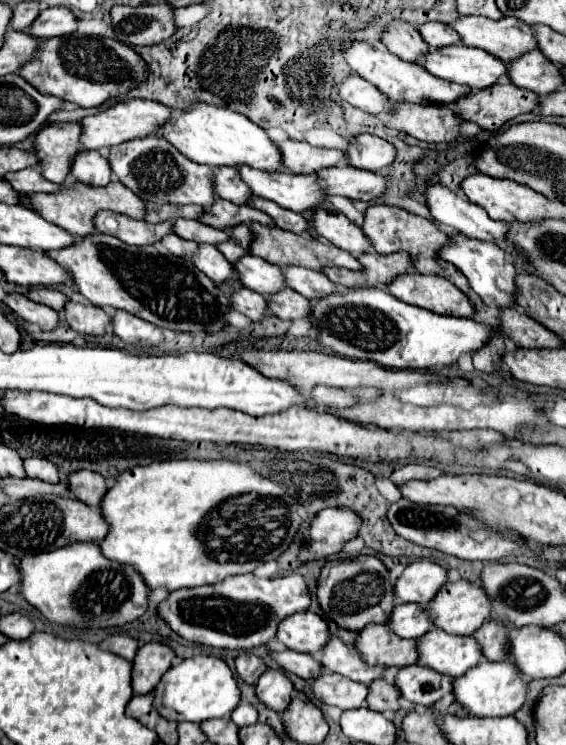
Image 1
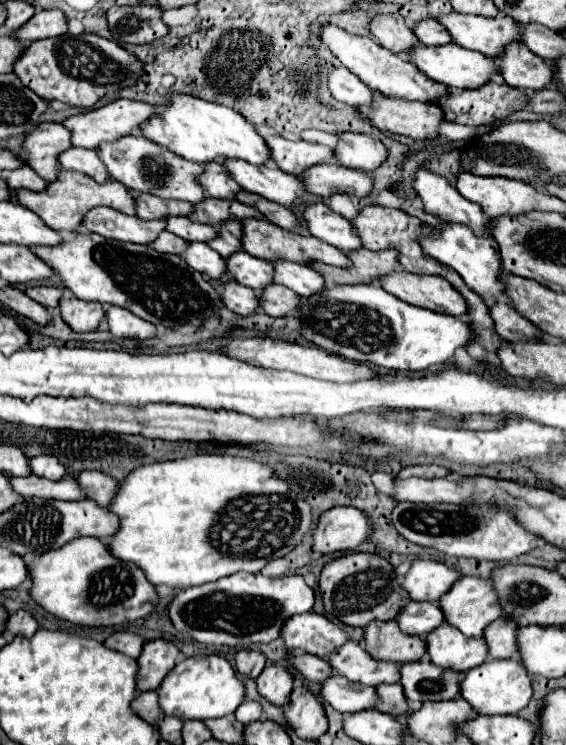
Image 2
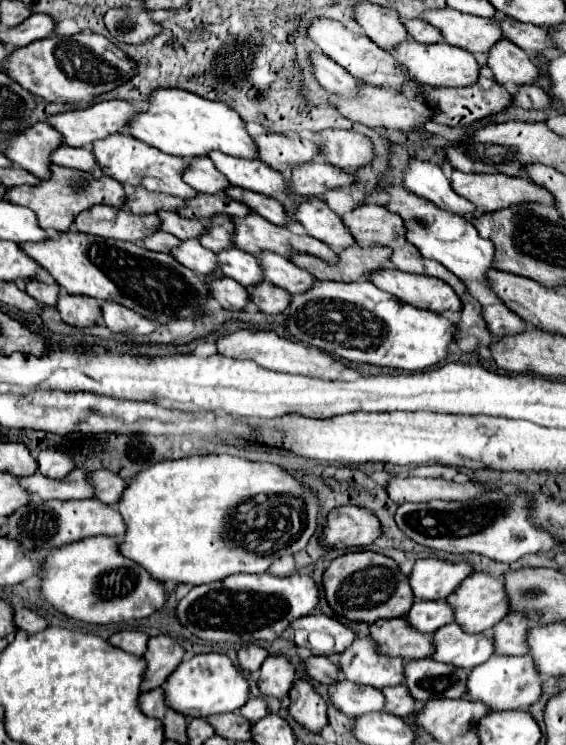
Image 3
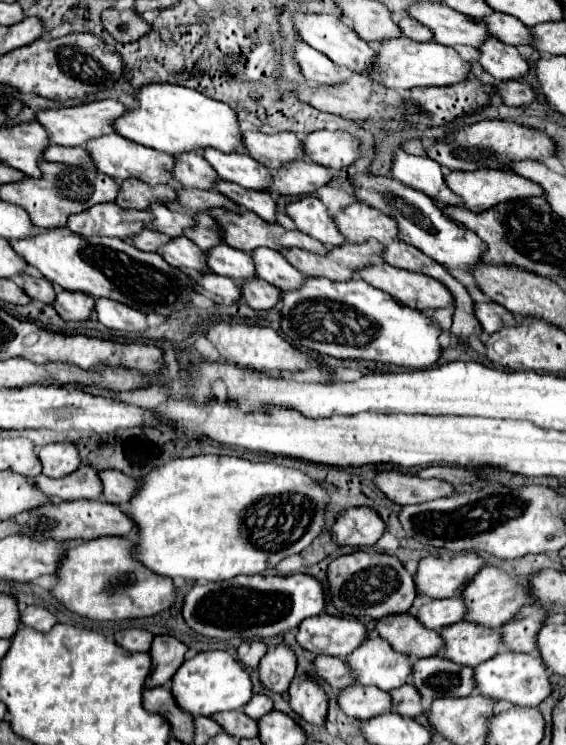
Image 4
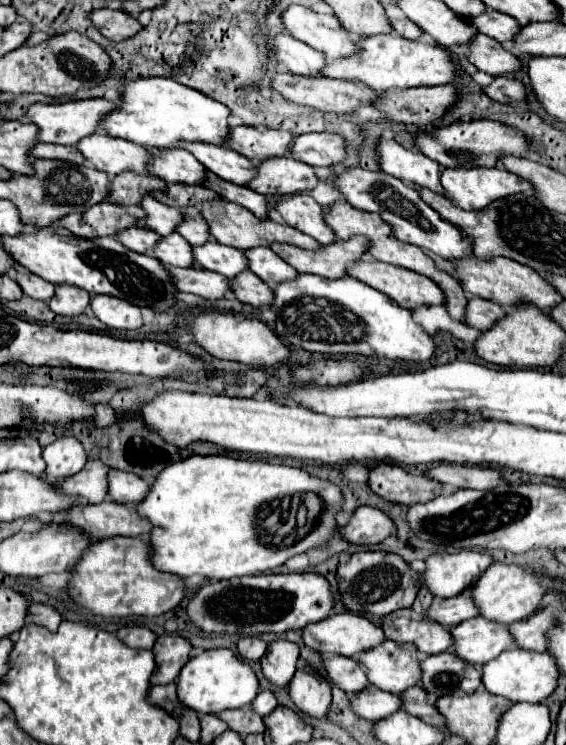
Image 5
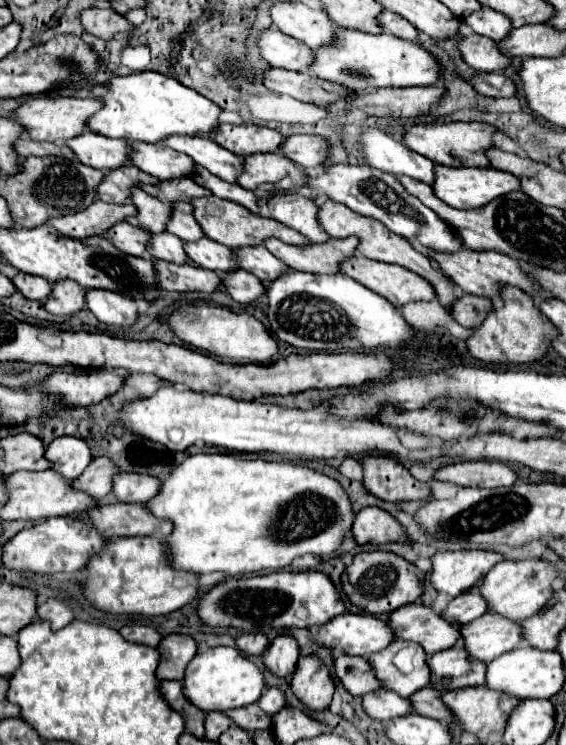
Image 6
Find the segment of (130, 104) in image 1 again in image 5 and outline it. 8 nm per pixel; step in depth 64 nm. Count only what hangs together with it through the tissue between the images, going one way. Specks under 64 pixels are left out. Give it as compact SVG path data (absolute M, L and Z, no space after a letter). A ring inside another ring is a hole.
M90 98L90 100L70 100L70 102L58 102L58 104L32 104L26 108L26 120L38 126L38 140L40 142L52 142L62 146L74 146L76 140L94 134L98 130L100 116L108 114L112 108L116 108L114 102L104 98Z

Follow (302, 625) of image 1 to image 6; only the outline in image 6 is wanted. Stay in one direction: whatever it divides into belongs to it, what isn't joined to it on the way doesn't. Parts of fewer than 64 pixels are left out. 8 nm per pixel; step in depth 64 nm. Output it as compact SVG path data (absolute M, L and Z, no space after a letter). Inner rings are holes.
M342 614L314 634L318 644L352 656L372 656L396 640L388 622L372 614Z

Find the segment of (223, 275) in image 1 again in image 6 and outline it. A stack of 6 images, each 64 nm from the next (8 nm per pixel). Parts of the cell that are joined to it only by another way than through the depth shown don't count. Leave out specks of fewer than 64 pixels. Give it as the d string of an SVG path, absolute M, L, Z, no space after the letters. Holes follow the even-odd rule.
M170 232L152 234L150 240L148 240L148 254L152 258L176 262L176 264L186 262L184 248L182 248L182 240L178 236L174 236L174 234L170 234Z

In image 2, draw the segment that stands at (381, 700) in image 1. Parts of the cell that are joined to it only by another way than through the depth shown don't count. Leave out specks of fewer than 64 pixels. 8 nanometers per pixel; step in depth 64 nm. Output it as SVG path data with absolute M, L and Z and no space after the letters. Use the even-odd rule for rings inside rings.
M380 684L380 710L392 716L402 716L408 712L408 702L404 696L404 688L400 684Z

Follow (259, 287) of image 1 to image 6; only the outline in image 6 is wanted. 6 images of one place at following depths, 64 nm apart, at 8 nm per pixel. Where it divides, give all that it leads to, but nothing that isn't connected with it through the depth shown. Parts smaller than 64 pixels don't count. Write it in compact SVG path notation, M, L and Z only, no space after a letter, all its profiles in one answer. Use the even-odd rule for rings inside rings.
M202 238L196 242L184 242L184 252L188 254L188 258L208 270L214 272L230 272L236 270L236 262L234 262L234 250L228 246L222 246L210 238Z

